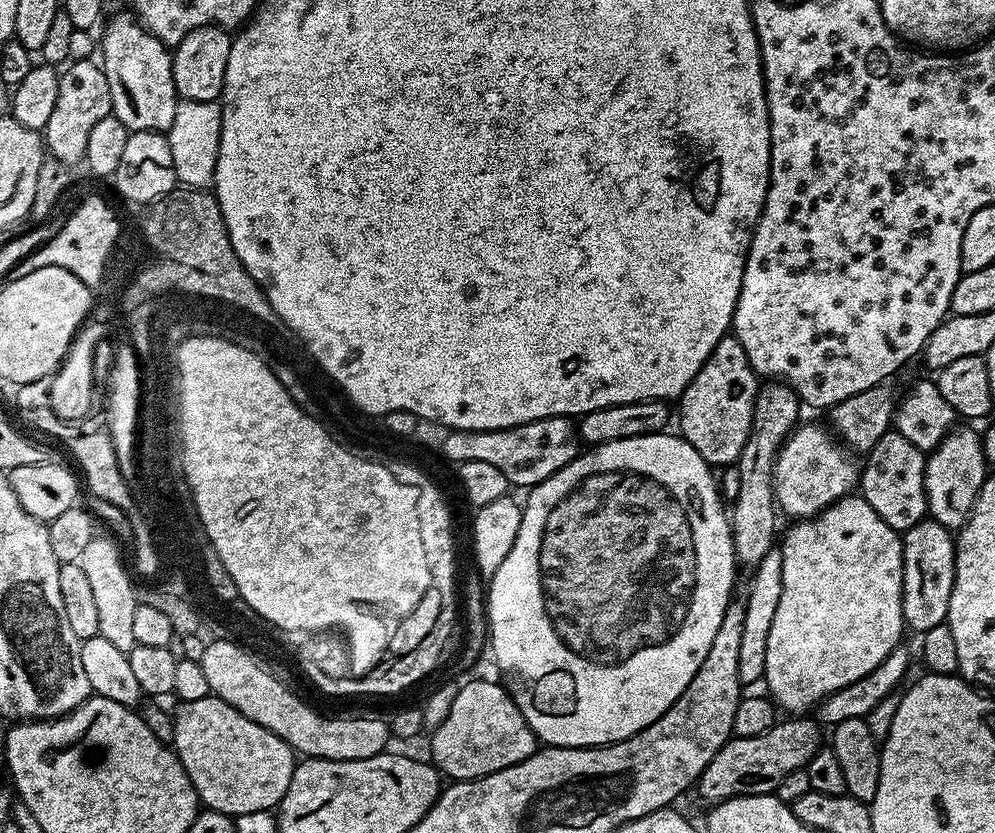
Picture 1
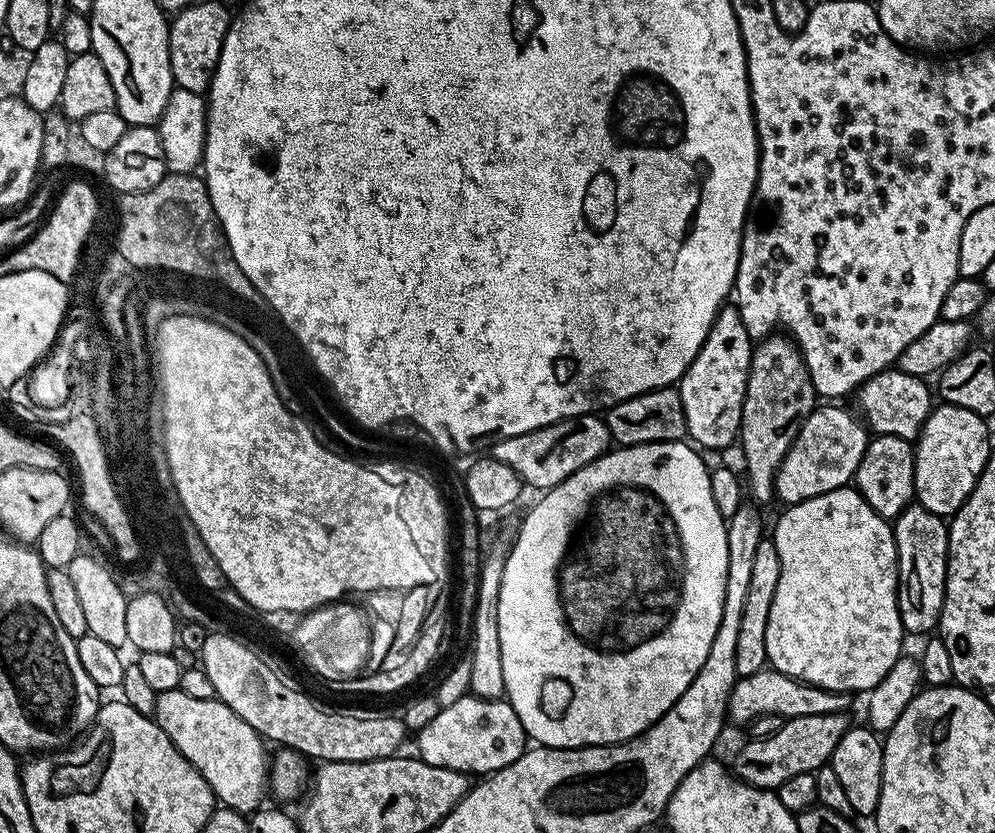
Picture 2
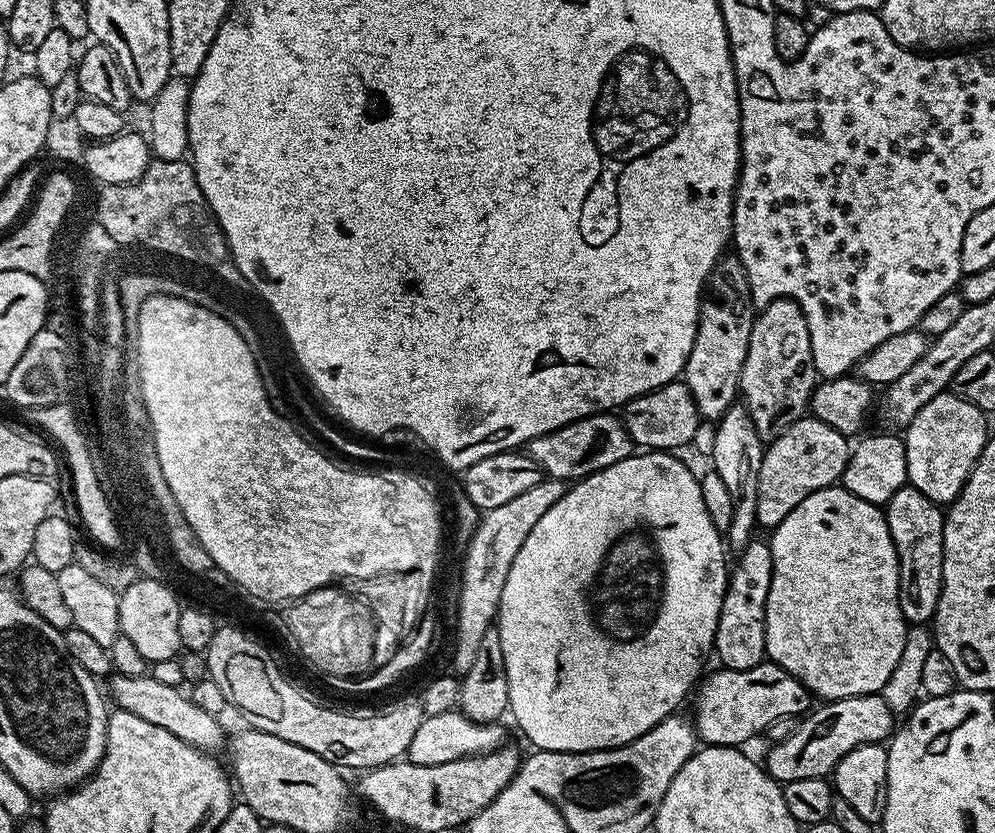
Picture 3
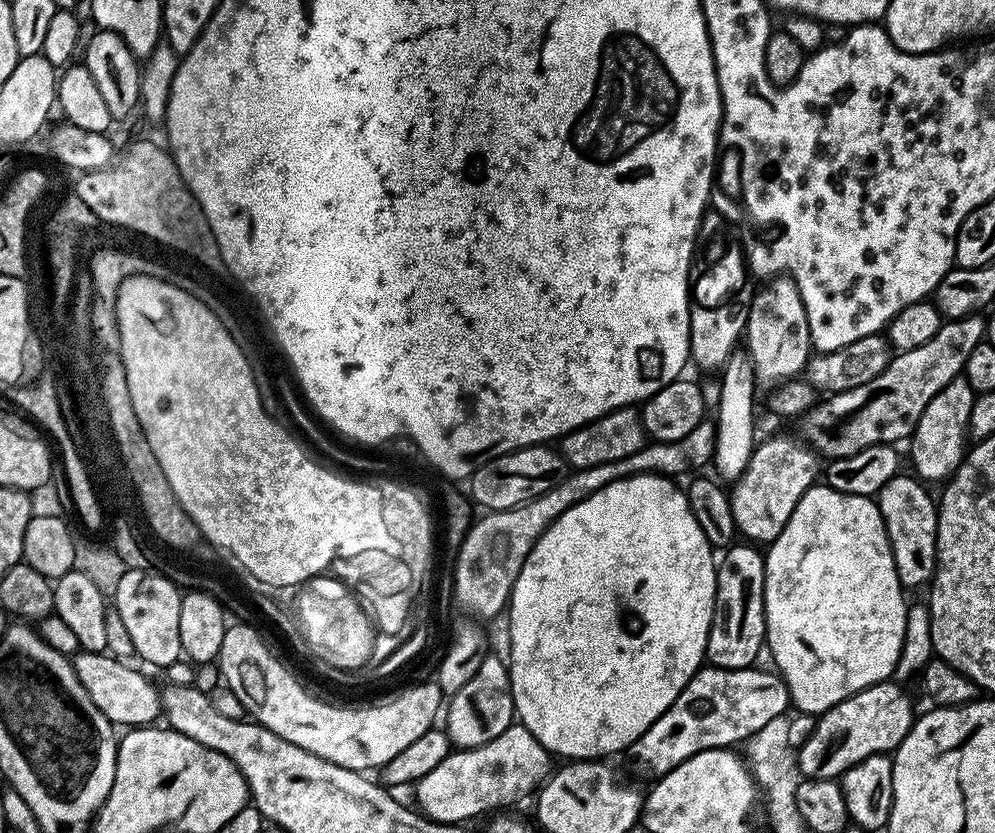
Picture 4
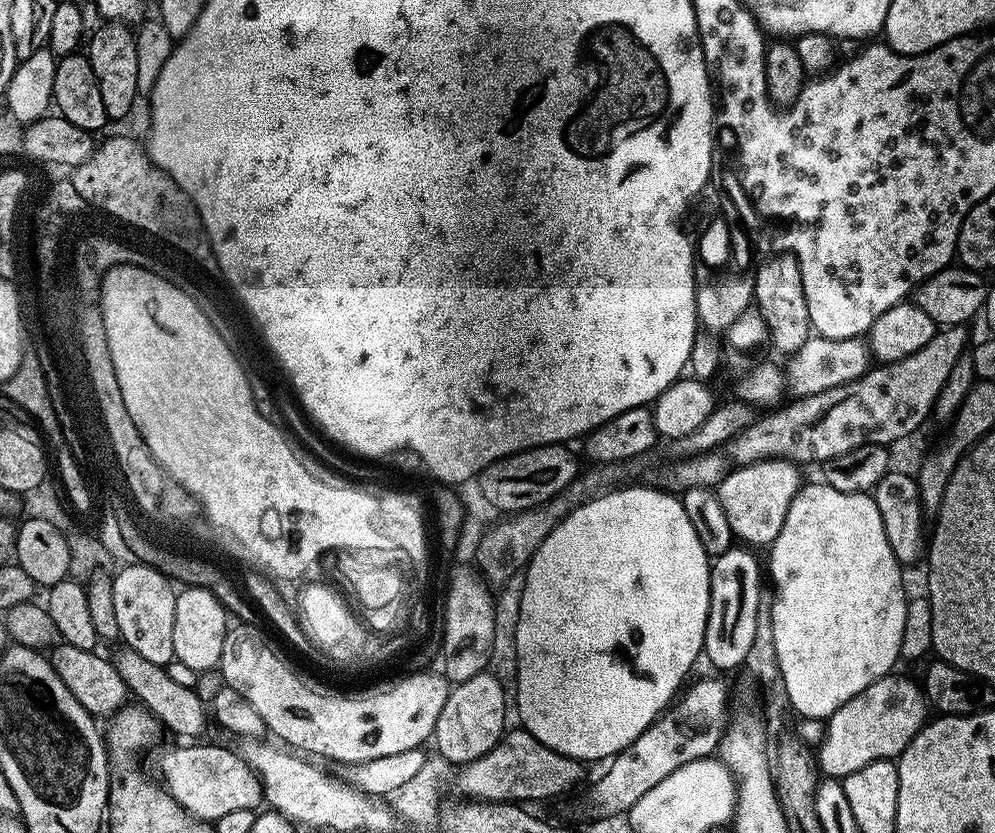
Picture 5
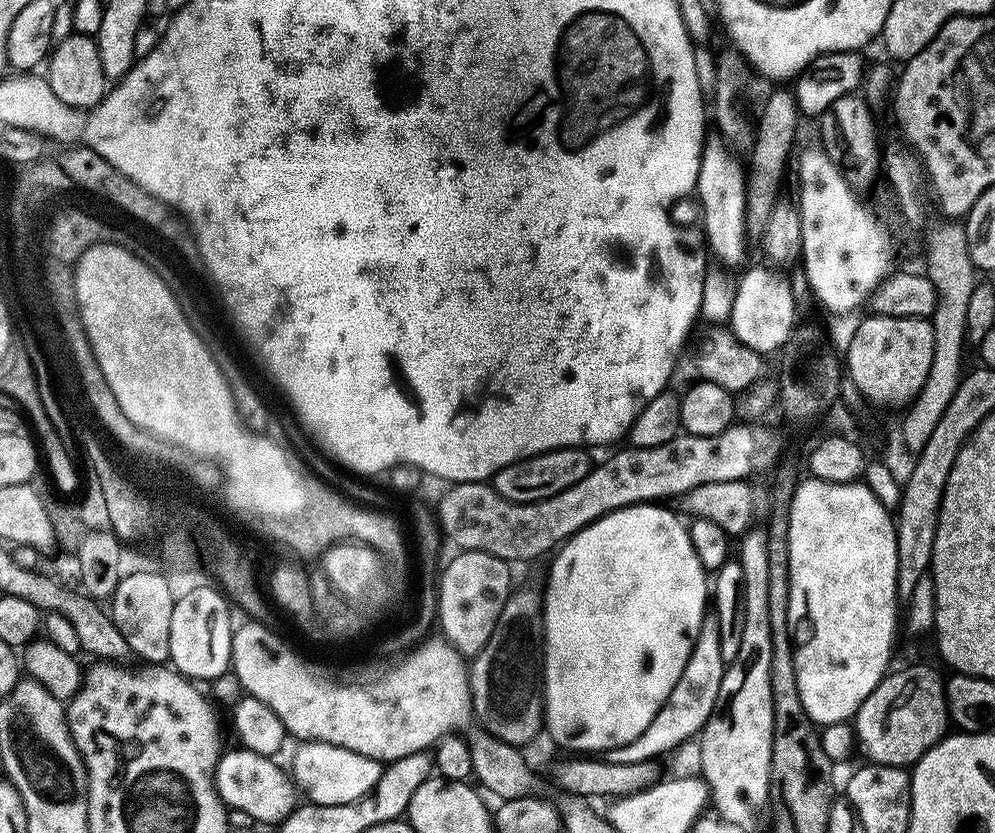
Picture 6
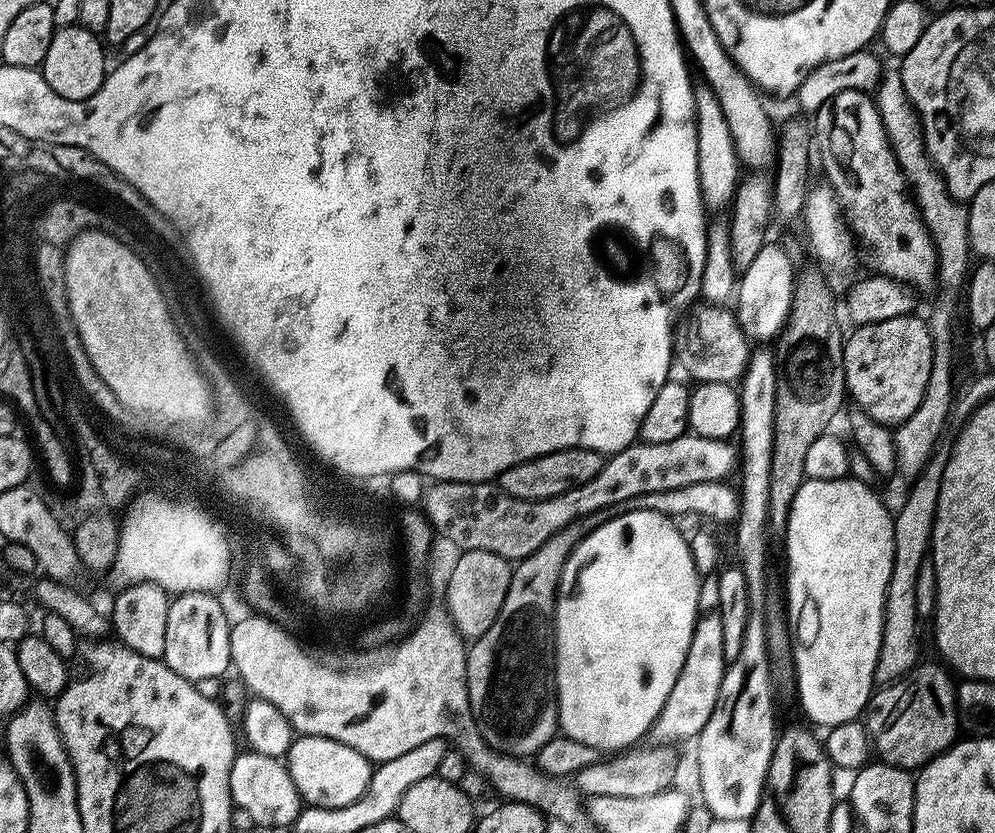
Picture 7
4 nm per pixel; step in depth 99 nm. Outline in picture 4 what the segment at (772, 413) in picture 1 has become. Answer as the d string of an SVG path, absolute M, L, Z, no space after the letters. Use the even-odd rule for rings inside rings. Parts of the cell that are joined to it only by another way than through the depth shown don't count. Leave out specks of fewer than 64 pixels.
M774 276L755 289L752 305L748 311L746 351L761 389L779 389L788 380L797 379L808 367L813 355L812 335L808 325L806 306L802 294L790 276Z

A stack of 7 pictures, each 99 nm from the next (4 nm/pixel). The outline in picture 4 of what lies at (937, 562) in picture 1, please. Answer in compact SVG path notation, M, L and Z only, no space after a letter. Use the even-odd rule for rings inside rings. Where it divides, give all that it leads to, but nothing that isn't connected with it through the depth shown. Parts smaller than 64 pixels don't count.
M899 473L886 482L877 493L876 501L886 526L899 580L903 587L911 589L910 587L927 585L931 581L932 573L935 572L939 509L933 496L931 498L925 490L927 487L917 477L905 474Z

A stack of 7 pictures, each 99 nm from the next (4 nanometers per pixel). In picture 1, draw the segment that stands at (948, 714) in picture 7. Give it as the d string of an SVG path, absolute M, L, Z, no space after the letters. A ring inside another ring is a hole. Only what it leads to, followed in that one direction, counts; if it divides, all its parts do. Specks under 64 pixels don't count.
M812 718L784 719L788 720L781 719L756 737L736 736L727 740L722 750L714 754L710 766L706 766L700 775L694 792L708 800L709 805L719 804L721 800L735 796L766 796L775 793L778 782L782 782L790 770L807 768L810 758L814 758L814 754L822 747L821 729Z

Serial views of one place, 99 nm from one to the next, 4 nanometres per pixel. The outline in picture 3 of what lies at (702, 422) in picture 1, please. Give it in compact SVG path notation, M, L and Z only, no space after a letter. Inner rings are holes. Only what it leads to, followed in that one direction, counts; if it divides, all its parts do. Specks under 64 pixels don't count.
M725 254L708 275L706 291L700 302L694 346L682 373L683 383L687 384L705 421L720 421L728 407L737 403L753 319L754 305L746 270L735 254Z

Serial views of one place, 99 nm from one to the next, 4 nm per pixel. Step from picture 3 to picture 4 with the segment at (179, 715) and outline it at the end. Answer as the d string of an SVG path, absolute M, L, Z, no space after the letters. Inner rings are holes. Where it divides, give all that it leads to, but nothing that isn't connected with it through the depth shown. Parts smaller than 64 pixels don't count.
M83 650L76 652L70 661L72 669L76 672L78 682L82 684L86 694L90 694L90 702L94 702L94 706L98 706L98 710L102 710L102 714L106 714L106 718L113 726L120 726L120 724L124 724L123 726L148 726L161 719L162 705L158 688L155 688L138 669L131 668L128 665L131 663L104 652L86 652Z

